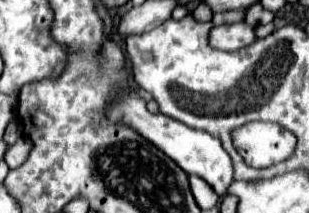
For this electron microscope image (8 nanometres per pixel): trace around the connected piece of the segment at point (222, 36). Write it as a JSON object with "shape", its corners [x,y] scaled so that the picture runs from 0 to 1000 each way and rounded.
{"shape":[[[793,99],[689,127],[683,155],[676,155],[676,202],[683,202],[683,221],[715,230],[715,239],[786,230],[786,221],[812,211],[825,183],[832,183],[825,127],[819,127],[819,117],[799,117]]]}

